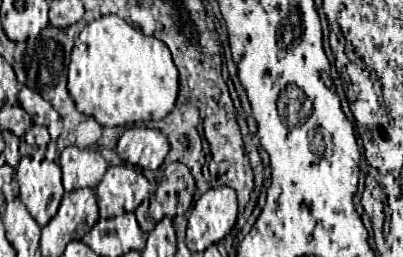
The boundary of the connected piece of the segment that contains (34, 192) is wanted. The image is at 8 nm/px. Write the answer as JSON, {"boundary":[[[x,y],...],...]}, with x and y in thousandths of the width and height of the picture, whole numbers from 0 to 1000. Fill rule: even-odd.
{"boundary":[[[57,607],[40,654],[47,708],[47,770],[67,802],[72,833],[112,879],[146,809],[156,770],[154,669],[139,630],[87,623],[82,607]]]}

